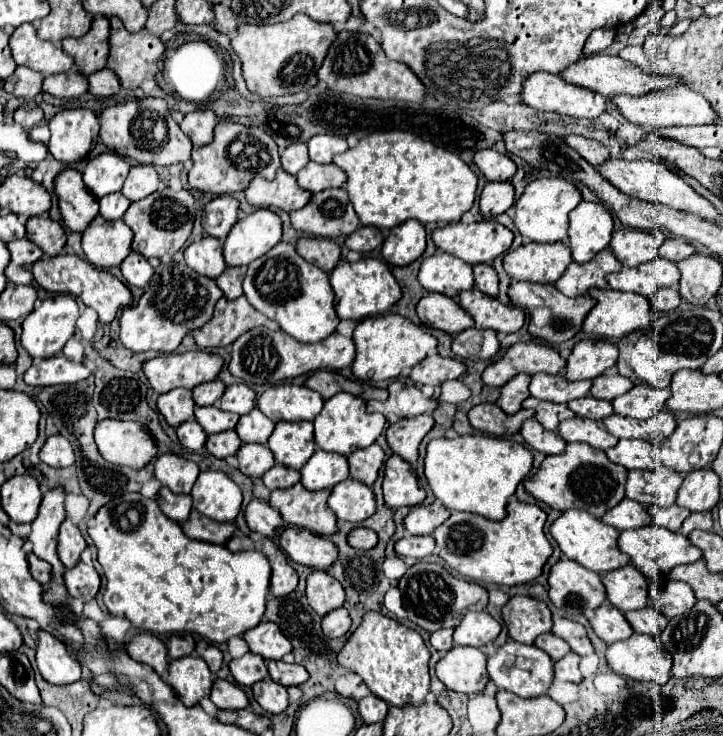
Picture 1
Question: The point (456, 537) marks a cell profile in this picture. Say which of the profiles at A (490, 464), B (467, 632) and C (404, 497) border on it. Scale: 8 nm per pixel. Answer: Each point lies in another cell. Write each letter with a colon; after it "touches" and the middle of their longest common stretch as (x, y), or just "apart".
A: touches (483, 516)
B: apart
C: apart

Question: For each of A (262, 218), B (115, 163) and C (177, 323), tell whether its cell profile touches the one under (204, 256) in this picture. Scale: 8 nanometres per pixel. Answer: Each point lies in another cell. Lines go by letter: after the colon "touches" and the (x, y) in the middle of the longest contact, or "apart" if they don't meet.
A: touches (223, 254)
B: apart
C: touches (197, 272)

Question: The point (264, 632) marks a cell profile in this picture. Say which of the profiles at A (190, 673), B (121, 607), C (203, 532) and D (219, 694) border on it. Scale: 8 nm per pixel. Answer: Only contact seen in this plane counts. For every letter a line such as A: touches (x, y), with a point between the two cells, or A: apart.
A: apart
B: touches (251, 628)
C: apart
D: apart

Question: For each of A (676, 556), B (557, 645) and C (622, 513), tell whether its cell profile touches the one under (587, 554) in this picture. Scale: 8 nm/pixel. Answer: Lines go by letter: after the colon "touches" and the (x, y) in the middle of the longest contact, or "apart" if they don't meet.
A: touches (621, 550)
B: apart
C: touches (610, 525)

